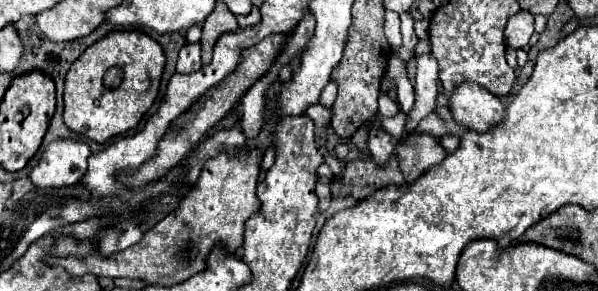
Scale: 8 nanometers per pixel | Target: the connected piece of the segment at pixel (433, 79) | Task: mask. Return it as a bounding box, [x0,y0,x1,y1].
[408,54,438,132]

